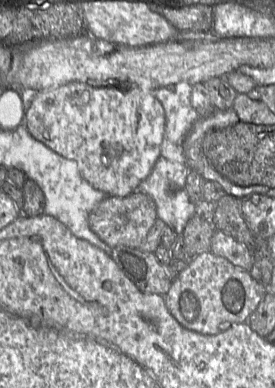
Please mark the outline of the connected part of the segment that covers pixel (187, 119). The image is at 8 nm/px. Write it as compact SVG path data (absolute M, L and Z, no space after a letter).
M178 82L153 92L165 112L164 137L173 144L183 144L185 136L200 118L191 105L191 91L192 85Z

